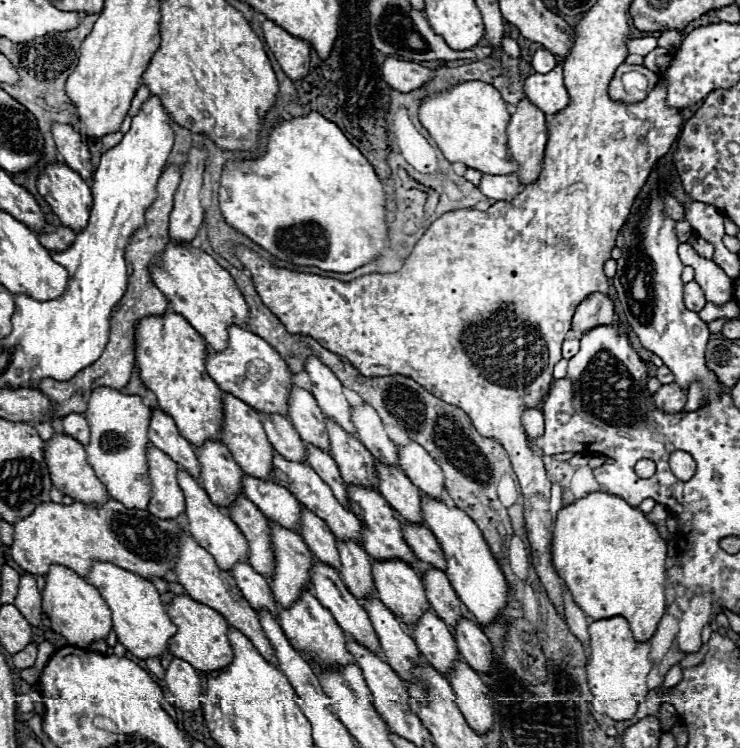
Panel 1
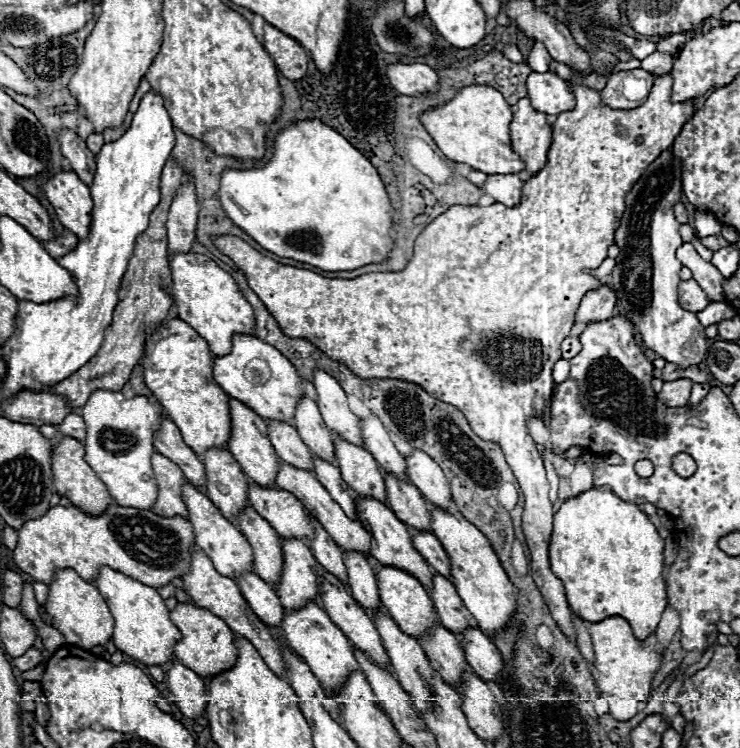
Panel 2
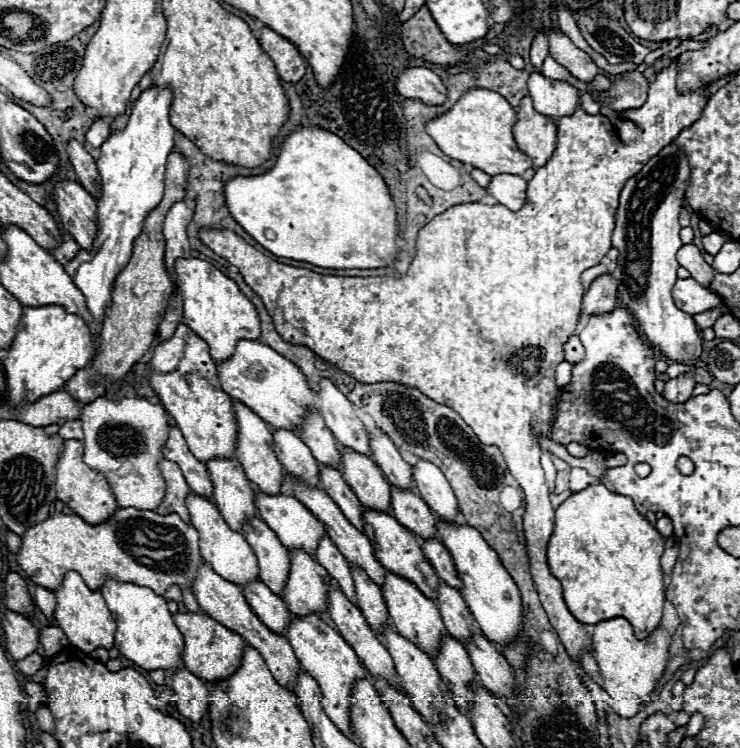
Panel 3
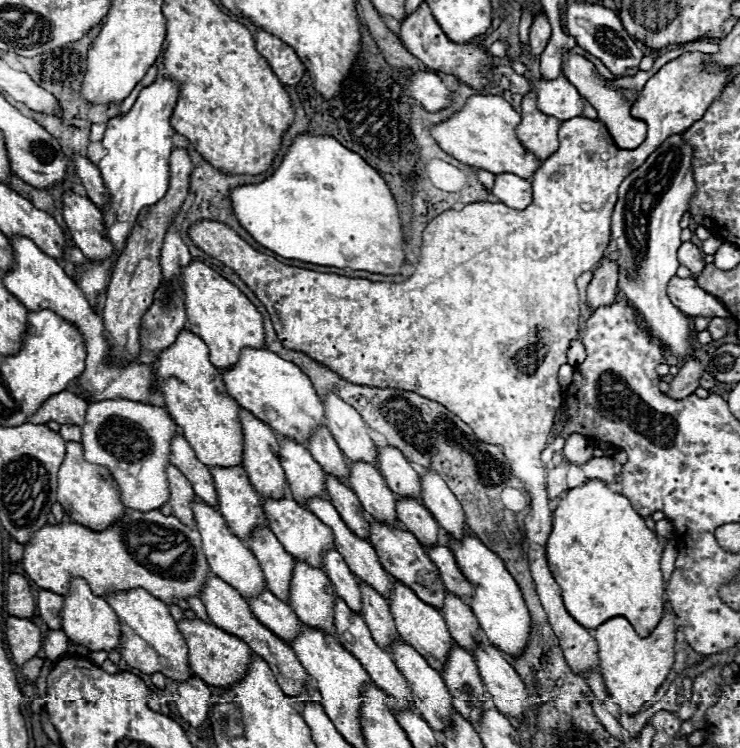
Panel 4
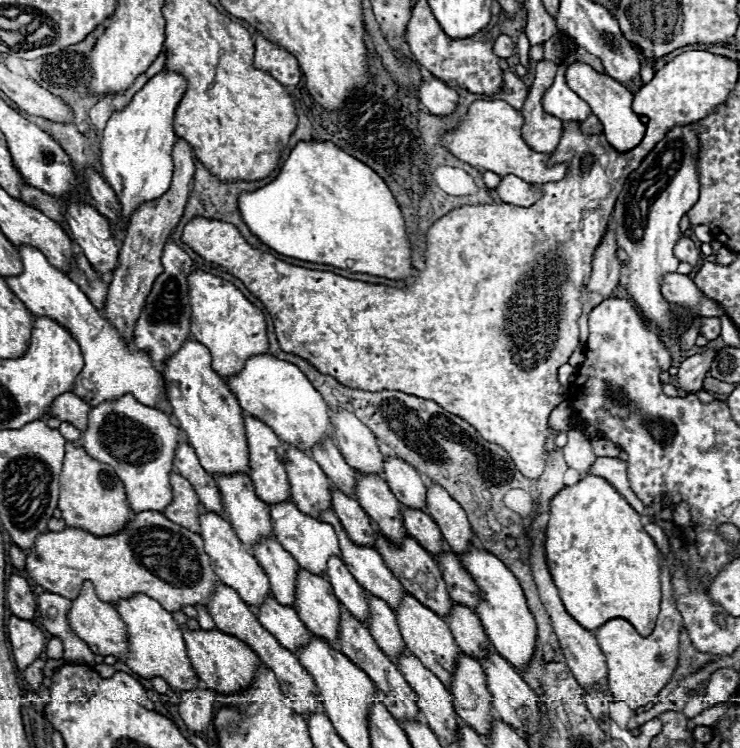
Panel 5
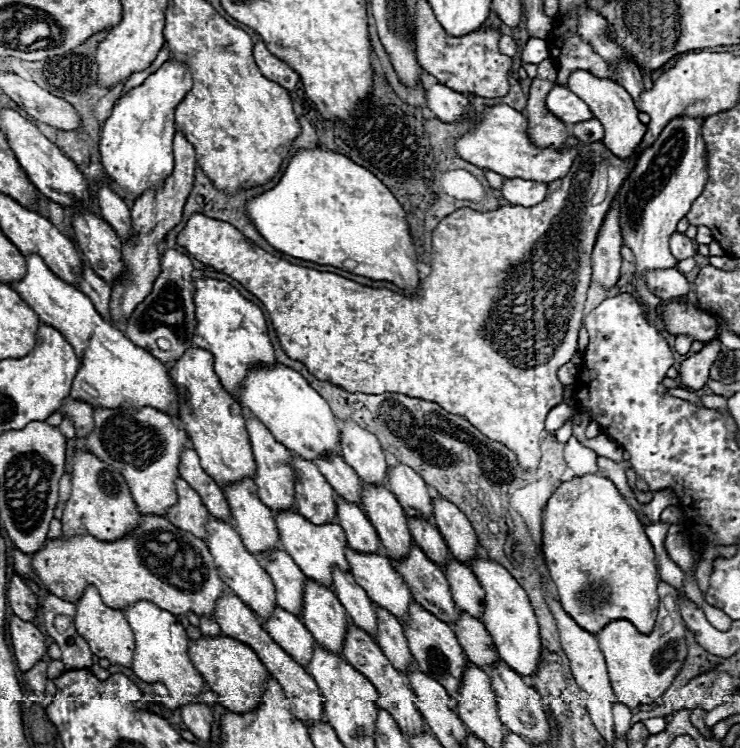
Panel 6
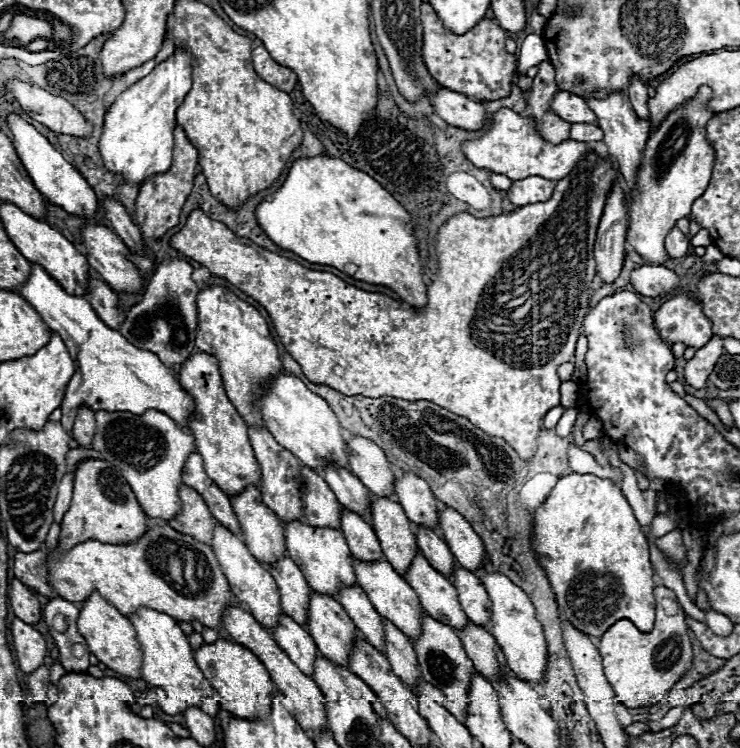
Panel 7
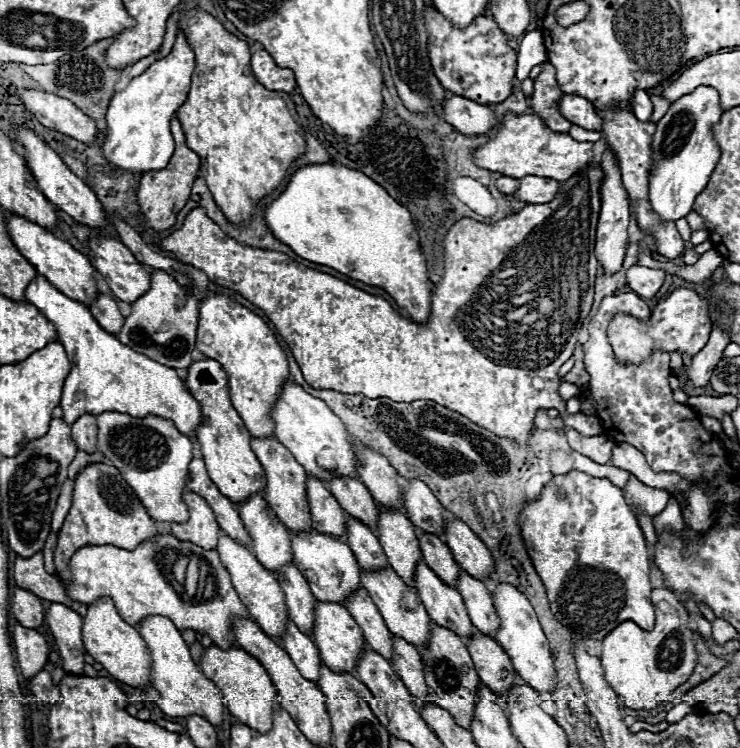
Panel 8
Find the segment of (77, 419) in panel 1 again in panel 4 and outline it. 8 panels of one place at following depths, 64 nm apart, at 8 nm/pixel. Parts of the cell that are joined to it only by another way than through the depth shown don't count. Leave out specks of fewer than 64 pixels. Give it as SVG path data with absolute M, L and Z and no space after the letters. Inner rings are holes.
M61 425L60 434L62 434L62 438L66 440L66 442L80 442L81 441L81 428L76 425Z

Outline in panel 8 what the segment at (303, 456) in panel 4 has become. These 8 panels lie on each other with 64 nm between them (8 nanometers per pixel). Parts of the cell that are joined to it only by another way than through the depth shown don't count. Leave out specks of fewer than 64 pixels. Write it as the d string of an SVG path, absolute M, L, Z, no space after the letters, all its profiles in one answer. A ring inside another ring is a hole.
M308 476L308 504L312 514L312 528L316 532L328 532L338 540L346 540L346 512L336 498L326 490L324 482Z

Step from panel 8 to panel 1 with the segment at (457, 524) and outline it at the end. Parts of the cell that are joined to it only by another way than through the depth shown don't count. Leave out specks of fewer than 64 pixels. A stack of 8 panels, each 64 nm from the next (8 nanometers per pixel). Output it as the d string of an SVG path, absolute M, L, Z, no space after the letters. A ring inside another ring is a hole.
M416 442L402 446L400 450L400 468L426 496L442 500L444 492L444 474L434 458Z

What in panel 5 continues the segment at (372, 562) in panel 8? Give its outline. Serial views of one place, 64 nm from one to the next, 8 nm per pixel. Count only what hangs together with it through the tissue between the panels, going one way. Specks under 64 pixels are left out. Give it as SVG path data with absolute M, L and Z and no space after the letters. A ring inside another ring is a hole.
M332 488L332 508L354 544L370 546L370 548L374 546L376 530L374 530L368 514L360 508L358 500L348 498L338 488Z

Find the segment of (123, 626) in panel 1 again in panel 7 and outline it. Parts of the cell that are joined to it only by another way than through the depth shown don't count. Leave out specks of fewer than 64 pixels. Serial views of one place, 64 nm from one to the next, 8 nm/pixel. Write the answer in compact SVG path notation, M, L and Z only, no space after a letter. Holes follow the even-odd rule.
M140 608L132 618L132 624L136 628L138 640L142 644L144 650L144 660L142 660L142 678L154 686L154 688L162 688L166 692L166 704L160 708L166 714L182 714L188 708L202 708L206 702L206 712L216 718L218 710L220 710L220 702L216 698L216 690L212 688L212 684L204 678L204 674L200 672L200 668L196 666L194 658L192 658L192 650L188 644L188 638L184 636L184 632L180 630L178 622L162 612L150 610L150 608Z

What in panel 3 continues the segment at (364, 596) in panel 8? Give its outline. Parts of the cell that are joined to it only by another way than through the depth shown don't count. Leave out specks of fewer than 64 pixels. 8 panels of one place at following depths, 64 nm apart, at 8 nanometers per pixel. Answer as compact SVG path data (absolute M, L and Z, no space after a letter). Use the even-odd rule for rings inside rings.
M322 538L320 546L316 550L316 560L328 570L328 574L338 582L340 590L348 596L348 600L352 600L352 604L356 604L356 592L354 592L354 580L352 580L352 572L350 572L350 564L346 562L346 558L340 554L340 550L332 544L330 538Z

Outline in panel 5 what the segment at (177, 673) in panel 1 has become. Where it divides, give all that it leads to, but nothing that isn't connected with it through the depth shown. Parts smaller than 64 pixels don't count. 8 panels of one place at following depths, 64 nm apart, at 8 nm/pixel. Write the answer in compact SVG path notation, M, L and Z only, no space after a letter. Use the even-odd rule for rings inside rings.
M196 688L190 692L184 692L178 704L178 712L192 732L206 732L210 720L212 720L212 690Z

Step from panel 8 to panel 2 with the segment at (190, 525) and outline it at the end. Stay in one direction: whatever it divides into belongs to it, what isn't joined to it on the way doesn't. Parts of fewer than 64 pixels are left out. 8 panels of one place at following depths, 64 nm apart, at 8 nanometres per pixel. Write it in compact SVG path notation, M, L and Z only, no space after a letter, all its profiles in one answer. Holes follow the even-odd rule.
M162 454L152 456L152 466L158 480L158 500L152 506L152 512L156 512L158 516L186 518L188 512L182 500L182 486L186 480L184 480L182 470L178 468L178 464L174 464Z

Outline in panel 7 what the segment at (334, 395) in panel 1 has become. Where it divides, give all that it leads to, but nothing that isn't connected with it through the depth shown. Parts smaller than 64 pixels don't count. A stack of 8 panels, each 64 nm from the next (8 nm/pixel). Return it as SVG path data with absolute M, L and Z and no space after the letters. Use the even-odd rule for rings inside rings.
M350 436L348 440L350 470L374 496L394 496L394 472L384 452L368 438Z

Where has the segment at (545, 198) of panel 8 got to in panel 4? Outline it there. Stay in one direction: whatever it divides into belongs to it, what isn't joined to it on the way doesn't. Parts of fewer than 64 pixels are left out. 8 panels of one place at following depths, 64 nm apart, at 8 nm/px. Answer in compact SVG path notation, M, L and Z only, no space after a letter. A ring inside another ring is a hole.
M512 174L496 176L496 184L490 192L498 196L502 204L516 208L516 210L524 210L532 202L532 184Z

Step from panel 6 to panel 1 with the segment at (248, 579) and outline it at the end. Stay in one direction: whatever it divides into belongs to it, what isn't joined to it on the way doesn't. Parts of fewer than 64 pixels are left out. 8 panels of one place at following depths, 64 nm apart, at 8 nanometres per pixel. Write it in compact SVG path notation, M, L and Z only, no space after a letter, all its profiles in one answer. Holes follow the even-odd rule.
M178 470L178 482L180 482L180 488L184 492L184 498L186 498L186 516L188 516L188 530L192 534L192 538L204 548L208 550L218 568L220 570L226 570L230 572L238 562L248 562L248 542L246 538L242 536L242 532L238 530L238 526L224 514L222 508L218 508L216 504L210 502L208 494L200 488L200 484L184 470Z

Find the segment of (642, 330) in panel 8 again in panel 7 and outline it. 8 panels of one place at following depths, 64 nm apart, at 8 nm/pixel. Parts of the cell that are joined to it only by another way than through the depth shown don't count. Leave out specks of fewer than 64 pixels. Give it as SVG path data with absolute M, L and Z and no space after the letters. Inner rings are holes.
M678 292L654 312L654 328L664 344L682 342L688 348L702 348L714 334L712 322L704 316L702 304L690 292Z

